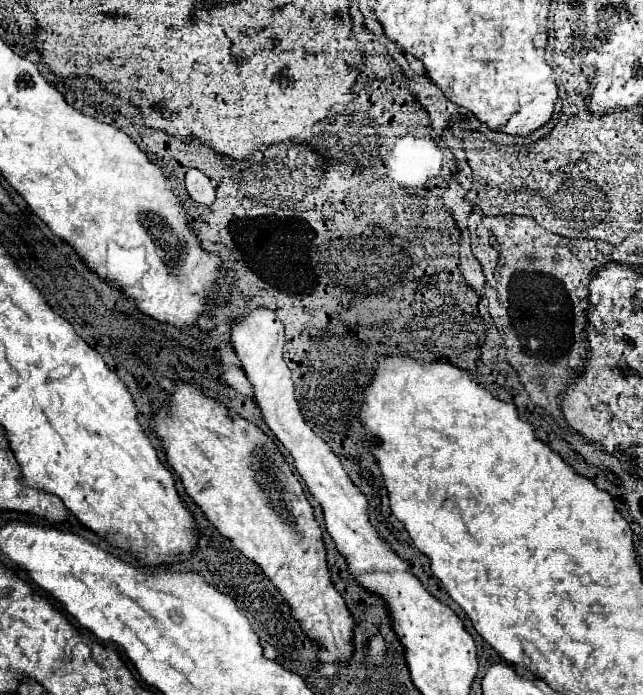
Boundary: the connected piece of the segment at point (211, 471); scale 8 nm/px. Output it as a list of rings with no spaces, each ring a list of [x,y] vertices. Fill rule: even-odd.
[[[177,383],[177,385],[175,385],[175,393],[171,395],[169,403],[165,405],[165,411],[157,411],[157,415],[155,415],[155,419],[153,419],[153,429],[155,429],[155,433],[159,435],[159,439],[161,439],[161,443],[163,443],[163,449],[165,449],[165,453],[167,453],[169,465],[179,473],[179,477],[181,477],[181,481],[183,481],[183,485],[185,485],[187,495],[201,507],[201,511],[205,513],[205,517],[219,529],[219,533],[221,533],[223,537],[231,539],[233,545],[235,545],[249,561],[253,561],[253,563],[257,563],[257,565],[261,567],[261,571],[271,579],[271,583],[277,587],[277,591],[281,593],[281,597],[283,597],[285,603],[289,605],[289,609],[291,609],[293,617],[297,619],[299,627],[303,629],[303,633],[305,633],[313,643],[319,645],[319,655],[317,655],[317,657],[319,657],[319,663],[321,663],[321,665],[319,665],[319,673],[321,673],[325,679],[337,677],[337,675],[341,673],[341,669],[347,667],[347,663],[349,663],[349,659],[351,659],[351,655],[353,655],[355,617],[353,617],[351,611],[347,609],[345,599],[343,599],[343,597],[339,595],[339,591],[333,587],[331,573],[329,573],[329,569],[327,569],[327,565],[325,565],[325,547],[323,547],[323,539],[321,539],[321,527],[319,527],[319,523],[315,521],[315,517],[313,517],[313,507],[311,507],[309,501],[305,499],[305,493],[303,493],[297,477],[291,473],[289,463],[287,463],[287,459],[283,457],[283,453],[281,453],[281,451],[277,449],[277,445],[271,441],[271,437],[265,435],[257,425],[253,425],[253,423],[249,423],[249,421],[245,421],[245,419],[241,419],[241,417],[229,417],[229,411],[227,411],[225,405],[213,401],[211,397],[205,397],[205,395],[203,395],[195,385],[191,385],[191,383]]]

